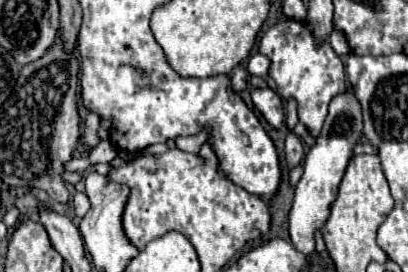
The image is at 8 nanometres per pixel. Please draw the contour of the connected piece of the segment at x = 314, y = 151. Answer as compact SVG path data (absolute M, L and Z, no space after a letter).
M352 91L336 95L330 103L330 111L324 121L322 133L320 137L316 137L316 145L308 151L302 163L304 175L296 185L296 197L288 215L290 241L304 255L310 255L314 251L314 235L324 227L330 215L330 207L338 195L338 185L342 181L344 169L352 157L352 147L356 145L360 135L362 135L362 111L358 99L354 97Z

